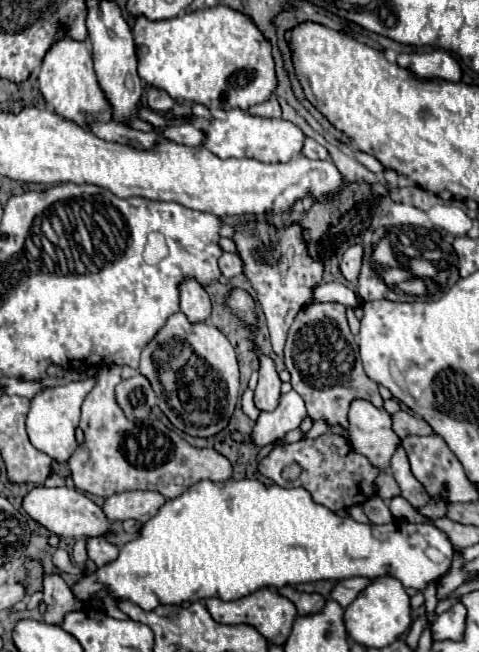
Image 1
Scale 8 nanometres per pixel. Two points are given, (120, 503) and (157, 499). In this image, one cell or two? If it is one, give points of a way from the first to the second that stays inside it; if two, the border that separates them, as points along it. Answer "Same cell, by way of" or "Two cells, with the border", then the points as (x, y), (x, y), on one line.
Same cell, by way of (144, 510)

